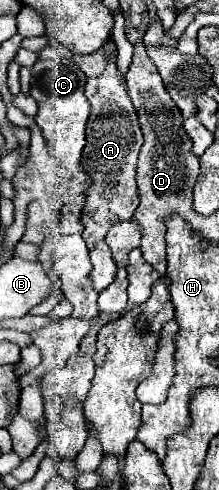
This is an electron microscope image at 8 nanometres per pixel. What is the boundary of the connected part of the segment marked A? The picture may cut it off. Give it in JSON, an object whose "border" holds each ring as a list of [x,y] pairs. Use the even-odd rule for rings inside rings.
{"border":[[[106,55],[108,65],[100,77],[88,79],[86,99],[90,101],[90,117],[86,125],[86,147],[82,151],[82,167],[88,173],[92,185],[86,189],[86,205],[82,209],[82,237],[92,249],[100,243],[112,223],[126,221],[136,211],[140,197],[136,189],[136,161],[144,143],[138,125],[136,109],[126,93],[124,79],[116,69],[116,55]]]}

